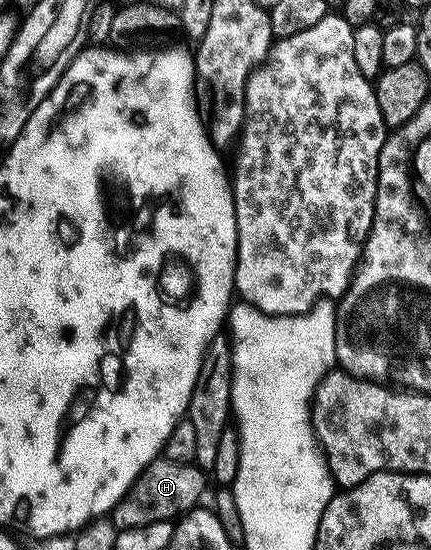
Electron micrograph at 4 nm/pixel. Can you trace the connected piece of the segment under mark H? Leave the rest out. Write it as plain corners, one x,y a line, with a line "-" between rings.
164,457
151,460
139,473
139,477
127,489
127,493
113,506
111,518
118,531
135,529
139,525
151,525
151,521
173,521
198,506
205,491
206,472
193,463
180,463

